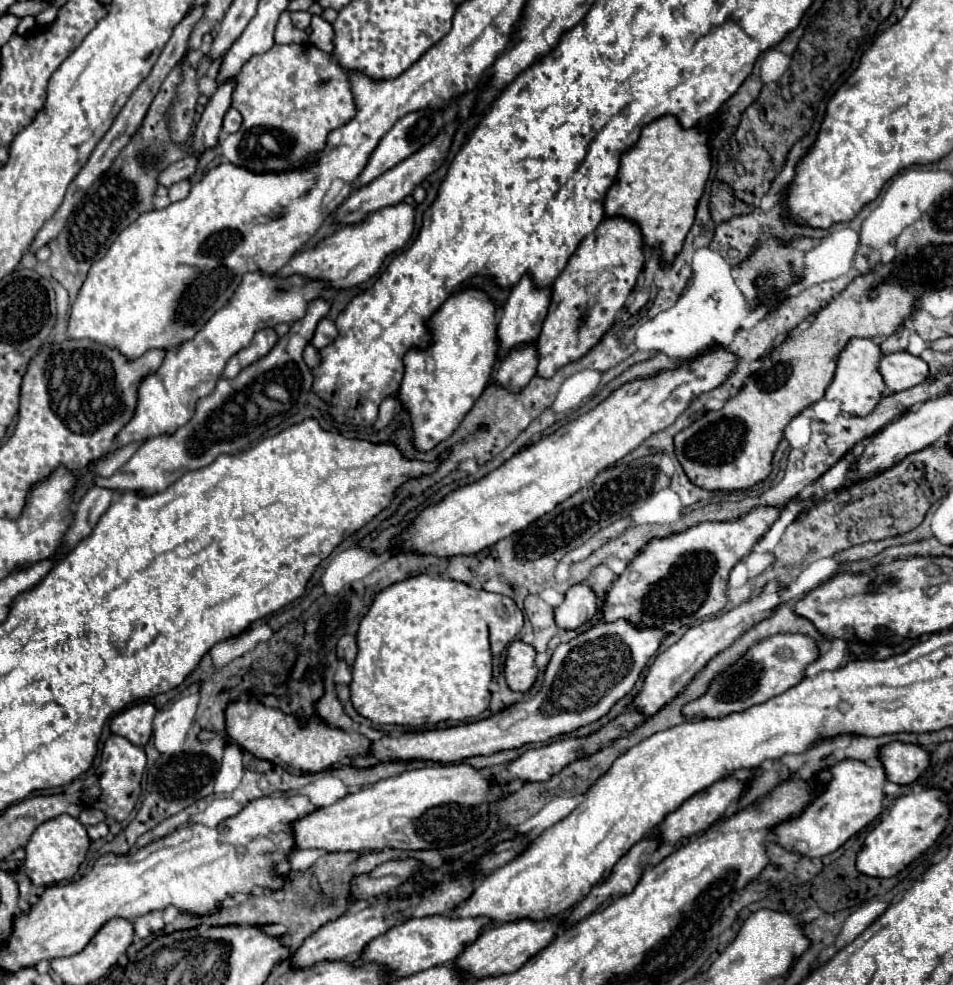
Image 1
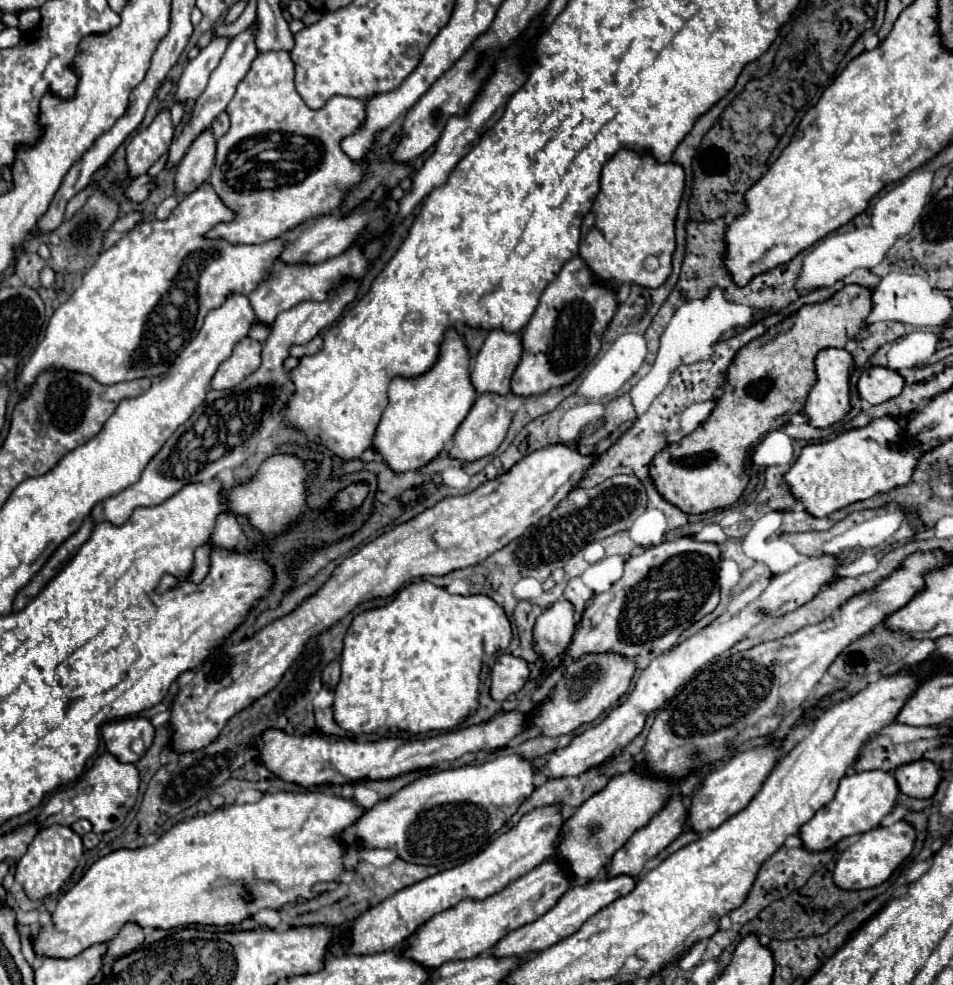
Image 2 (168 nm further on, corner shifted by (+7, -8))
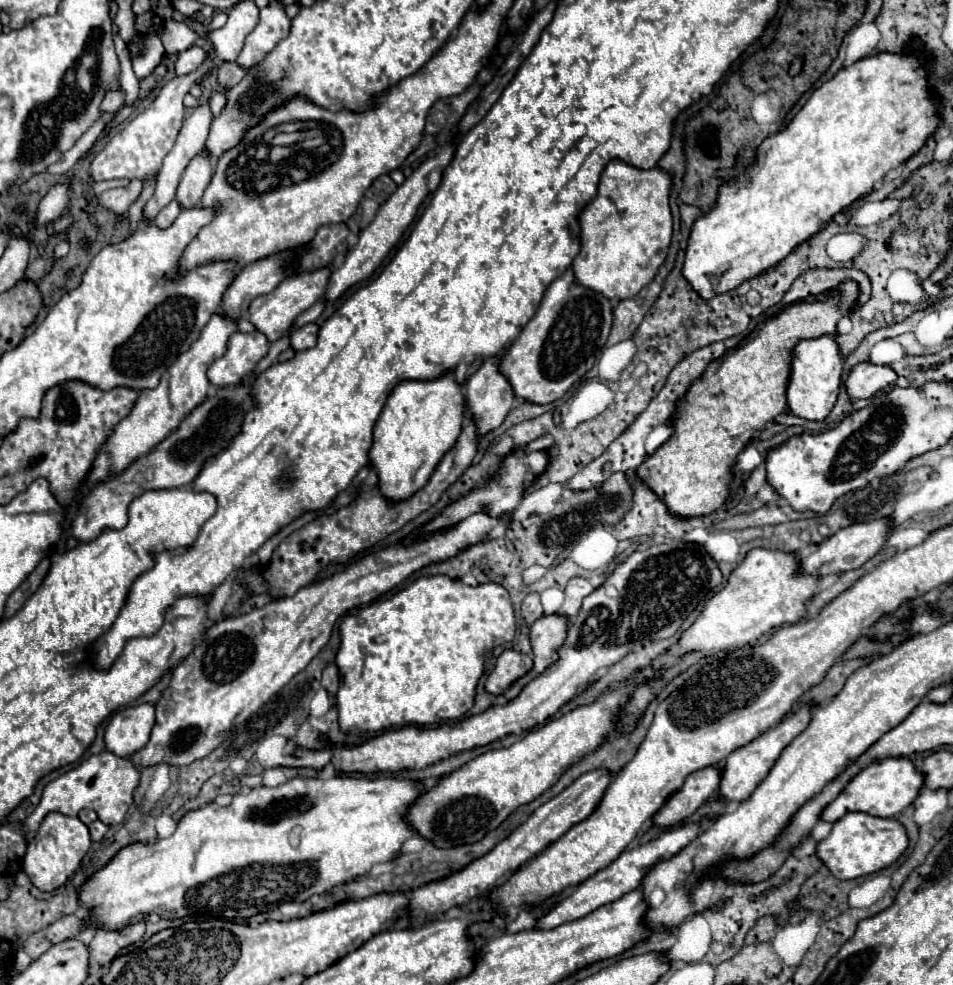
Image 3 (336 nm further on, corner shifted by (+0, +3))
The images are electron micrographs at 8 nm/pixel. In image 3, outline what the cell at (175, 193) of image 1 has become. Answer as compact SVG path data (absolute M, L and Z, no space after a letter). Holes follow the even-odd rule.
M172 200L160 214L158 218L154 220L154 224L158 224L158 228L168 228L176 218L178 218L178 212L180 212L180 206L176 200Z

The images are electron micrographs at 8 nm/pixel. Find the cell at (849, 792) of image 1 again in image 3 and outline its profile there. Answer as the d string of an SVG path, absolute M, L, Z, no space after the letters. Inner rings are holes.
M886 758L882 762L874 762L866 766L862 772L858 772L850 780L850 784L840 792L840 796L832 804L828 804L828 808L822 812L822 820L836 822L846 812L866 812L880 818L892 818L906 810L916 800L922 786L924 774L916 770L910 758Z

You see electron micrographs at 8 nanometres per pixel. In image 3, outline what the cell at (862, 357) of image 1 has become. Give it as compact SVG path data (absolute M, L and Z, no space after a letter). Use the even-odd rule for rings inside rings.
M832 336L800 340L792 350L790 378L786 386L788 412L804 420L824 420L838 398L842 384L840 376L842 376L842 356Z

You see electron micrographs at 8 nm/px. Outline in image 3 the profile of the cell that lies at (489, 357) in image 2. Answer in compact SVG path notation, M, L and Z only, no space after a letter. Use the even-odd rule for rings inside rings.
M488 358L480 370L468 380L464 390L466 412L472 416L478 436L496 430L512 408L514 392L498 370L500 358Z

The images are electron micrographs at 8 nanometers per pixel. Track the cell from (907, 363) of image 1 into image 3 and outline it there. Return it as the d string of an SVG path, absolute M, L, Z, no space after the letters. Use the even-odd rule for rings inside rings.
M862 362L850 370L844 388L850 400L860 400L860 398L872 398L878 390L886 388L894 380L896 380L896 372L890 370L888 366Z

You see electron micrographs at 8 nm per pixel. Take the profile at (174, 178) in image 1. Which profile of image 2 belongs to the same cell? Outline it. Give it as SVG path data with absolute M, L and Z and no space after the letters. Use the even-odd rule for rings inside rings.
M145 173L145 175L139 175L139 177L131 183L131 187L127 189L127 195L129 195L131 201L141 203L141 201L147 199L147 195L151 193L153 187L155 187L155 179Z

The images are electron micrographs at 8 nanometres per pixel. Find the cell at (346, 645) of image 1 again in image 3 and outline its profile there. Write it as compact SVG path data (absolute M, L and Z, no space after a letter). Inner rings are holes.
M328 664L324 668L324 672L322 672L322 688L326 688L326 692L330 696L336 694L336 690L338 690L338 668L336 668L336 664Z

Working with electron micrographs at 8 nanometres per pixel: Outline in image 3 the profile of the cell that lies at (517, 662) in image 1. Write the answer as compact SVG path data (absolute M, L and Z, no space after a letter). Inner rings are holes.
M504 650L496 662L496 668L486 680L486 692L498 696L502 694L512 682L524 676L532 668L532 660L516 650Z

